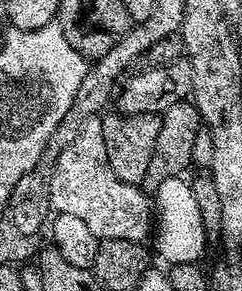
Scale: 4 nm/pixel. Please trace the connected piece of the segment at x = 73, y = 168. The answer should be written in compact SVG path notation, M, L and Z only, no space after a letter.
M91 116L82 126L82 130L78 130L78 138L74 138L74 142L70 142L70 146L66 146L62 154L58 154L58 162L50 178L48 202L53 213L71 214L73 218L86 222L90 234L94 234L97 241L122 238L144 242L147 241L147 236L149 239L154 228L154 204L149 193L145 192L143 187L122 182L122 178L118 178L114 170L110 170L110 158L106 158L106 142L102 138L100 116Z

